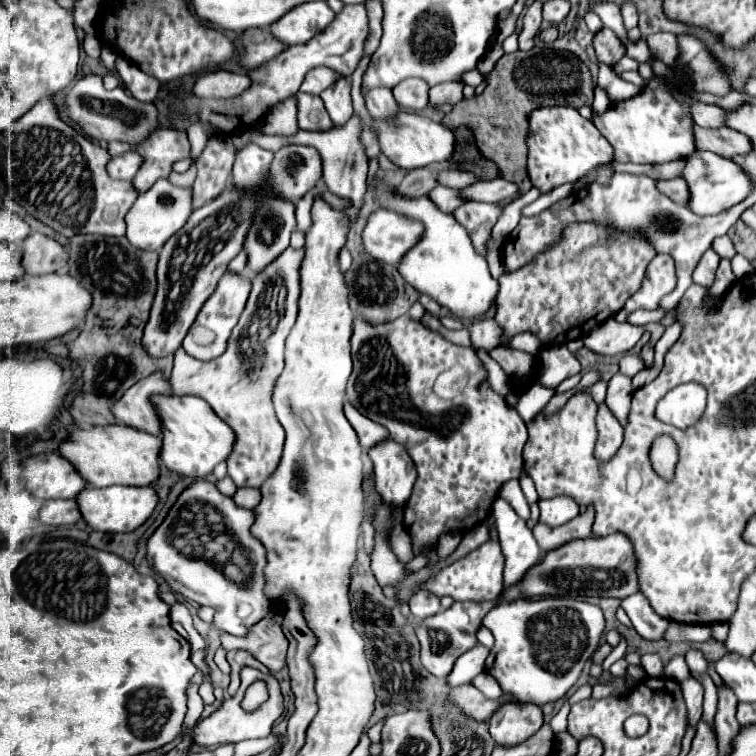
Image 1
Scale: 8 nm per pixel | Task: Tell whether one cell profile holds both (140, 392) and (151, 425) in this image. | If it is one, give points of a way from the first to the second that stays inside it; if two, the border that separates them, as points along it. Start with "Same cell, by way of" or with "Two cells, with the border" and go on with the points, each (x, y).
Same cell, by way of (144, 409)

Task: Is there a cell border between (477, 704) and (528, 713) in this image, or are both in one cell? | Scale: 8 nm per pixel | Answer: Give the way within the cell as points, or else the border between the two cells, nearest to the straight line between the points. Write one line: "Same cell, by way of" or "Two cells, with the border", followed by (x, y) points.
Two cells, with the border (487, 721), (489, 721), (490, 716), (492, 716), (492, 714), (494, 714), (494, 712), (499, 708), (499, 705), (514, 700)

